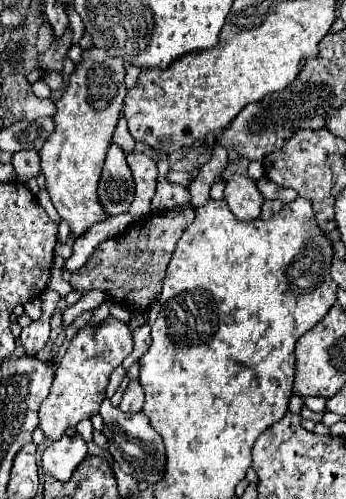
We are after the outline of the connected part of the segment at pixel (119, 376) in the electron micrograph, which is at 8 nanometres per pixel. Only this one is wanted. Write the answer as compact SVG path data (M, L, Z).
M117 367L117 369L111 373L111 381L109 381L109 385L107 385L107 399L113 397L115 389L117 389L119 383L123 381L123 377L125 377L125 369L123 369L123 367Z

